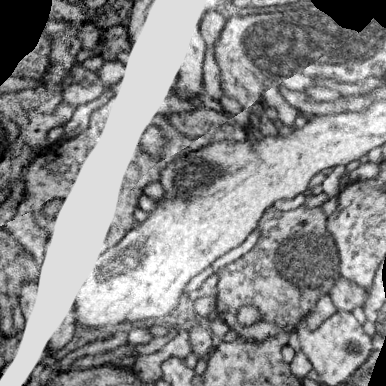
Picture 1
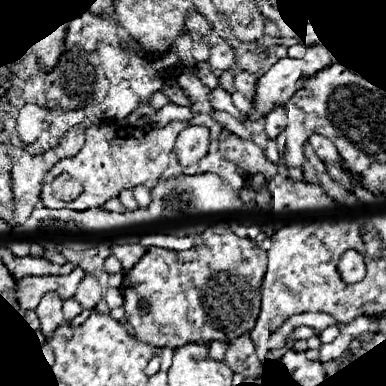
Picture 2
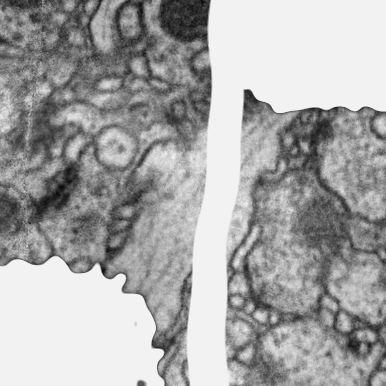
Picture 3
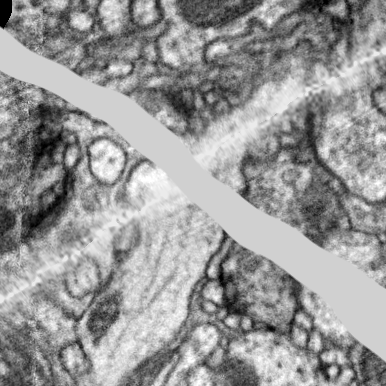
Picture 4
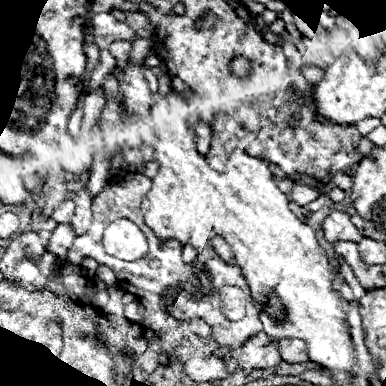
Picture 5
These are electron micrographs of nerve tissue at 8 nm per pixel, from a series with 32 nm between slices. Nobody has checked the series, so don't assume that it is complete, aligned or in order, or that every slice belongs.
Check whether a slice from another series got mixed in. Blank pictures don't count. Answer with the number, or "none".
none

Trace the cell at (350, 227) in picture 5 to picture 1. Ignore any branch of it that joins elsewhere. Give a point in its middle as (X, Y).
(201, 342)

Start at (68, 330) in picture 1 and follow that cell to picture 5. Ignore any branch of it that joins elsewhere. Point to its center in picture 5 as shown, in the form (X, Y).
(293, 350)

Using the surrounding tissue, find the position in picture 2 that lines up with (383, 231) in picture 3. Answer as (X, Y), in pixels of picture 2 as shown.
(255, 370)

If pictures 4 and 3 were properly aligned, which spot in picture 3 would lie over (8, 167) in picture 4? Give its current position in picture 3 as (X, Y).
(5, 162)

